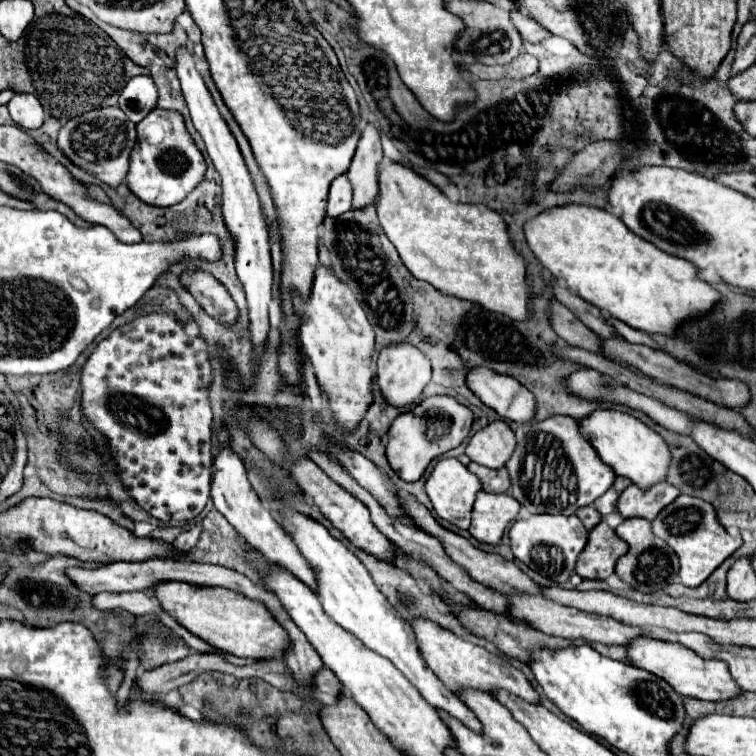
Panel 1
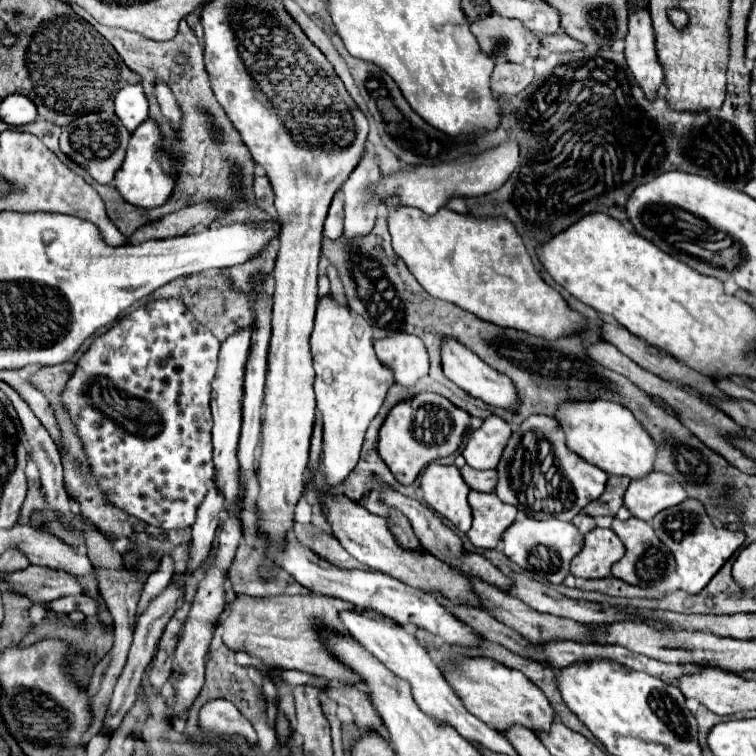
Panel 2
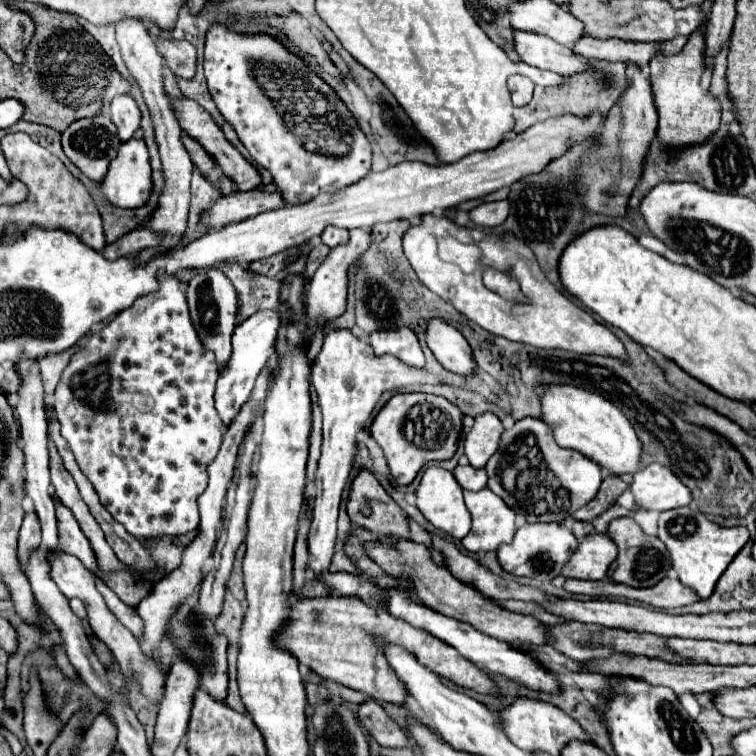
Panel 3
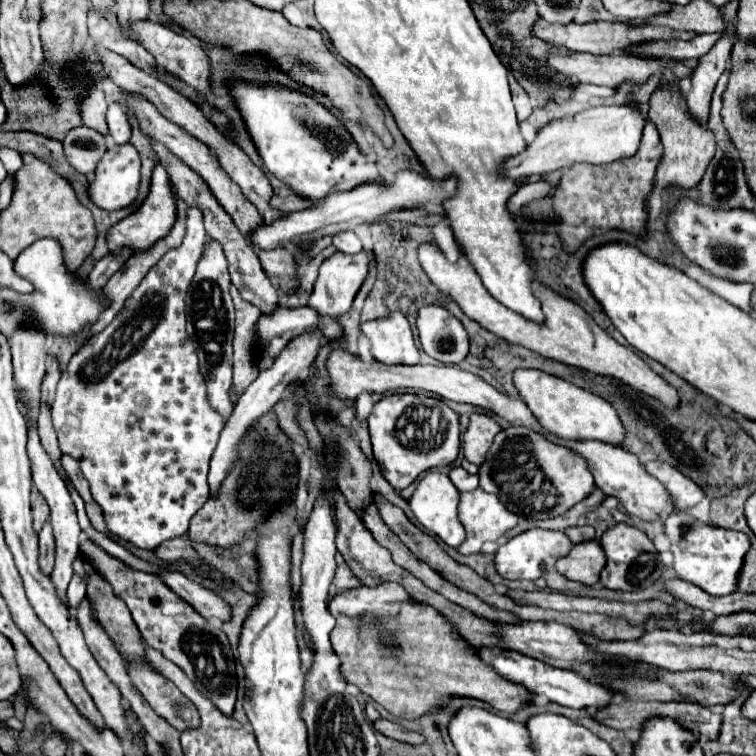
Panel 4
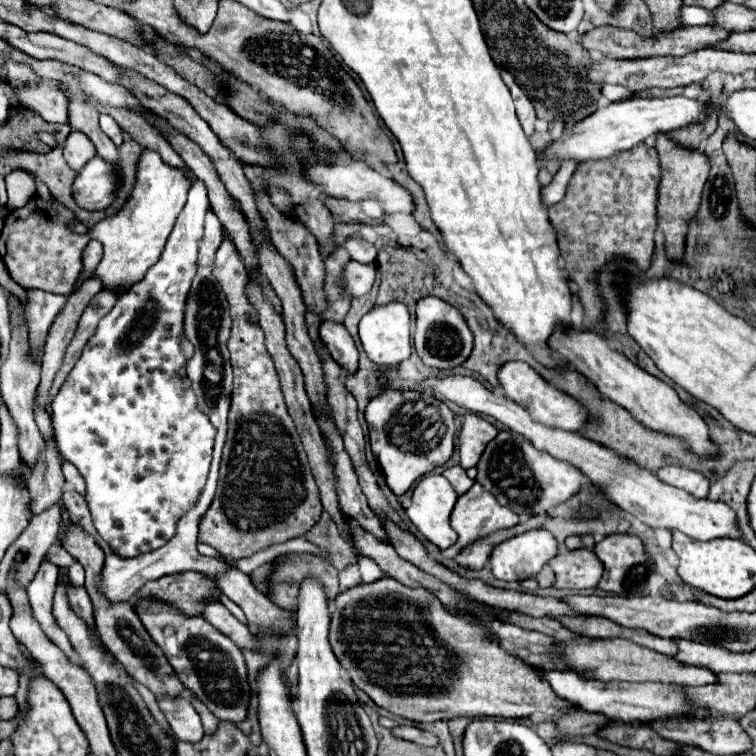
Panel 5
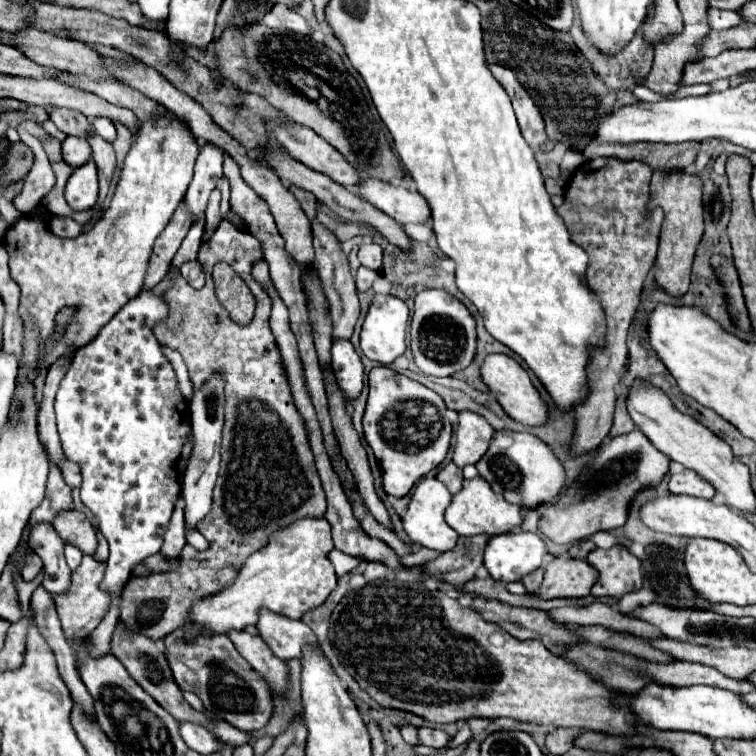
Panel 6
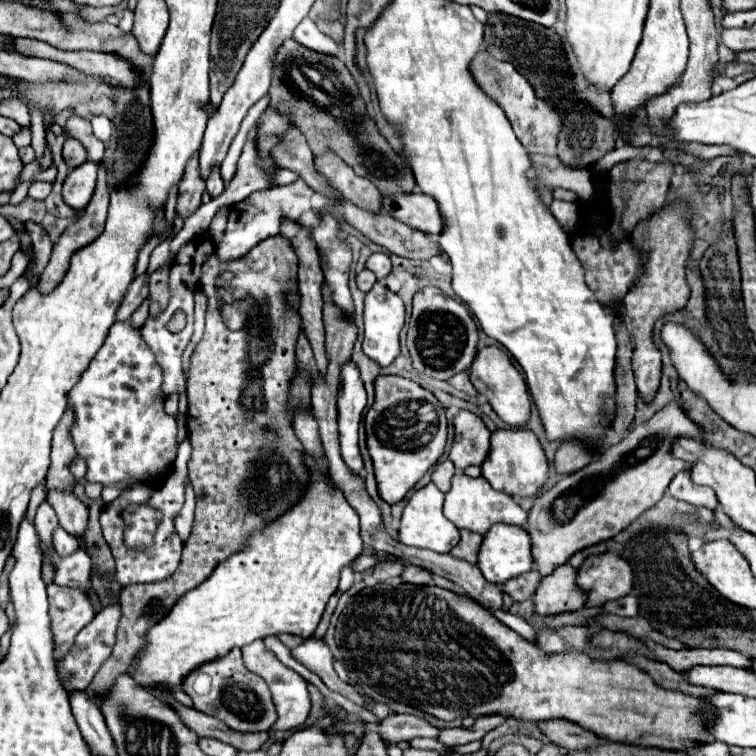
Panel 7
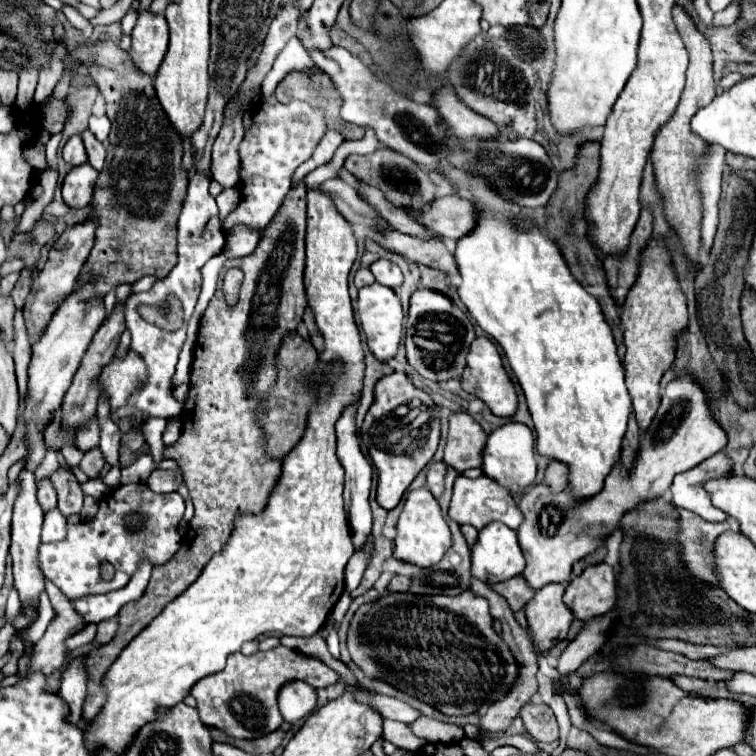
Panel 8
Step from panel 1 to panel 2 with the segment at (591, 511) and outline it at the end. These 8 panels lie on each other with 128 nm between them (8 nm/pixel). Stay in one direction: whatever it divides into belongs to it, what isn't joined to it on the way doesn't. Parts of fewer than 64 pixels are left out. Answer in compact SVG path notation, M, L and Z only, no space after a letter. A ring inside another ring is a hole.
M580 512L580 514L572 520L572 524L574 524L582 534L588 534L588 532L594 528L594 518L590 518L588 514Z

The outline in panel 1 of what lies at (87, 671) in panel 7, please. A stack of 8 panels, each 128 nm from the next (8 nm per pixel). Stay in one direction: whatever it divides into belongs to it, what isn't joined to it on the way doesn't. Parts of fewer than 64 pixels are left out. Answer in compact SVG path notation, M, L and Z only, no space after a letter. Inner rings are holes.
M152 312L148 316L140 316L132 322L126 322L124 326L116 328L110 332L108 338L100 340L96 350L90 354L90 358L86 360L84 368L82 368L82 414L84 418L90 422L90 426L94 426L108 442L108 452L114 458L116 464L116 474L124 486L124 490L128 492L128 496L140 506L144 508L148 514L152 514L154 518L162 520L162 522L188 522L194 520L206 506L208 498L210 498L210 482L212 482L212 408L210 408L210 398L208 398L208 386L212 384L212 366L210 366L210 354L208 354L208 346L204 342L204 338L190 338L186 336L186 328L184 324L172 314L172 312Z

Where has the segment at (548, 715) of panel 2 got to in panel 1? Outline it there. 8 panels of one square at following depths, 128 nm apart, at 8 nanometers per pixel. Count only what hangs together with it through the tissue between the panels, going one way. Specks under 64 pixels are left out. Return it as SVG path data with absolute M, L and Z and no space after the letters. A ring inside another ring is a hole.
M416 620L412 622L412 628L418 638L420 654L424 656L430 670L444 682L444 686L450 688L450 692L462 692L466 688L472 688L486 694L494 694L496 690L506 690L508 694L514 694L526 702L540 704L540 694L532 688L528 678L500 656L490 654L486 648L480 648L468 640L454 636L452 632L440 628L430 620Z

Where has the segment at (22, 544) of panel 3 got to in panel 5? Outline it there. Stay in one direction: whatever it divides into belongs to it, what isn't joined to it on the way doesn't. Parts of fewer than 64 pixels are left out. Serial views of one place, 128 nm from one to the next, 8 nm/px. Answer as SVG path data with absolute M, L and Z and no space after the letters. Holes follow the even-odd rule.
M52 432L50 440L46 440L44 444L44 452L40 452L36 466L32 468L32 474L28 476L28 490L32 494L34 514L40 514L48 506L62 500L62 486L64 486L62 464L64 462L66 460L58 450L54 432Z

